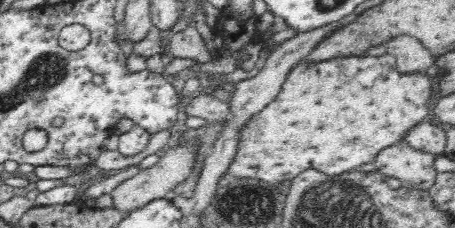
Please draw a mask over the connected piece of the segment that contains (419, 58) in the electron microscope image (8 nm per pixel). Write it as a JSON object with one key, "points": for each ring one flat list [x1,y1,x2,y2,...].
{"points":[[400,35,386,45,386,53,392,53,398,61,398,71,428,71,432,65,432,55,428,49,410,35]]}

